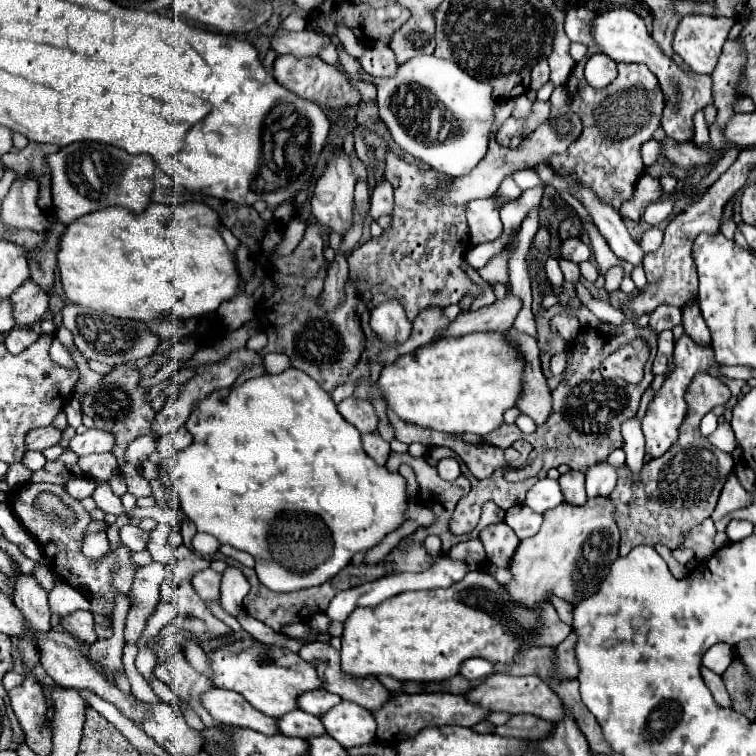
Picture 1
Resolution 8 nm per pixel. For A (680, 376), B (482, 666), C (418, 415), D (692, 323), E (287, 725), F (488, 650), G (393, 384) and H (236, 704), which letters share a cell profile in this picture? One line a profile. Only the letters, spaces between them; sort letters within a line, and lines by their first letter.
A
B
C G
D
E
F
H

